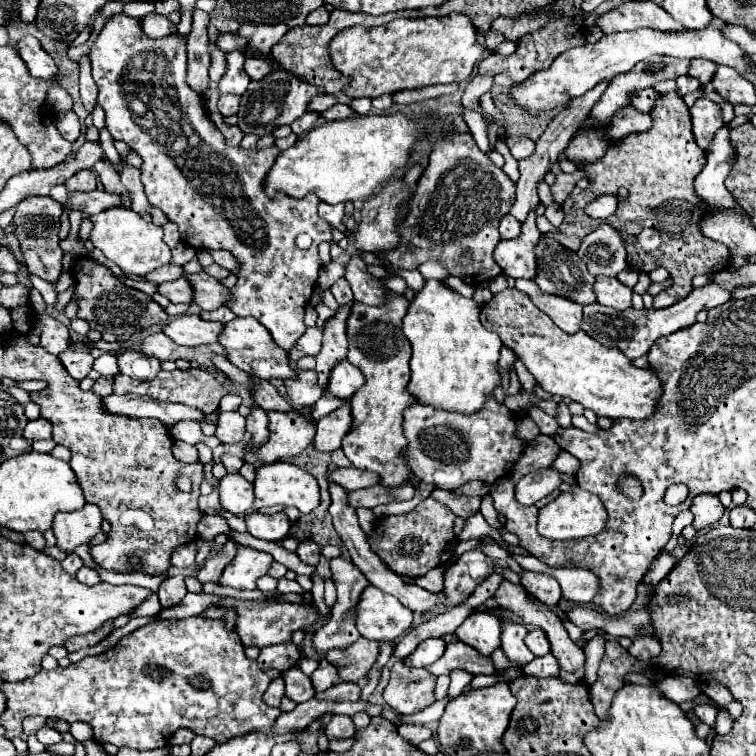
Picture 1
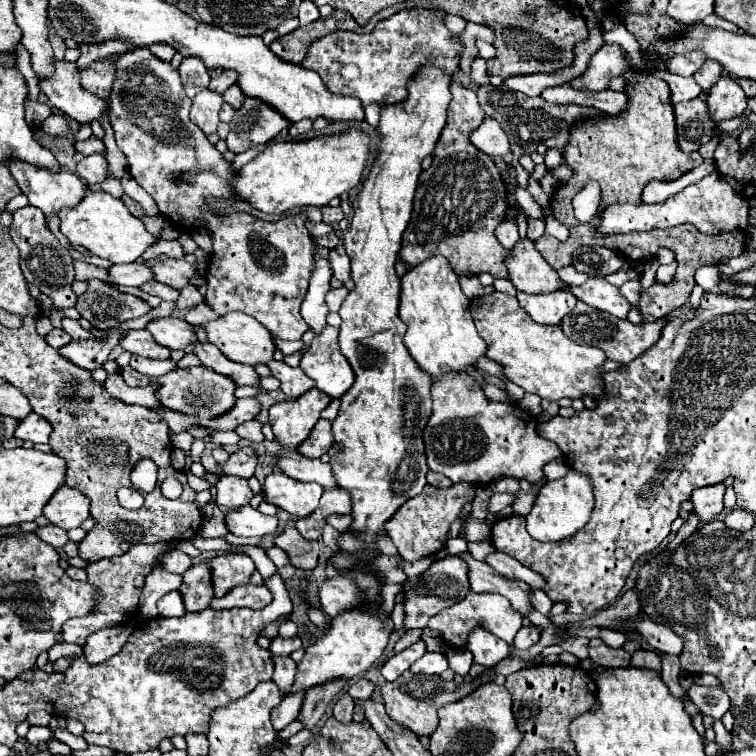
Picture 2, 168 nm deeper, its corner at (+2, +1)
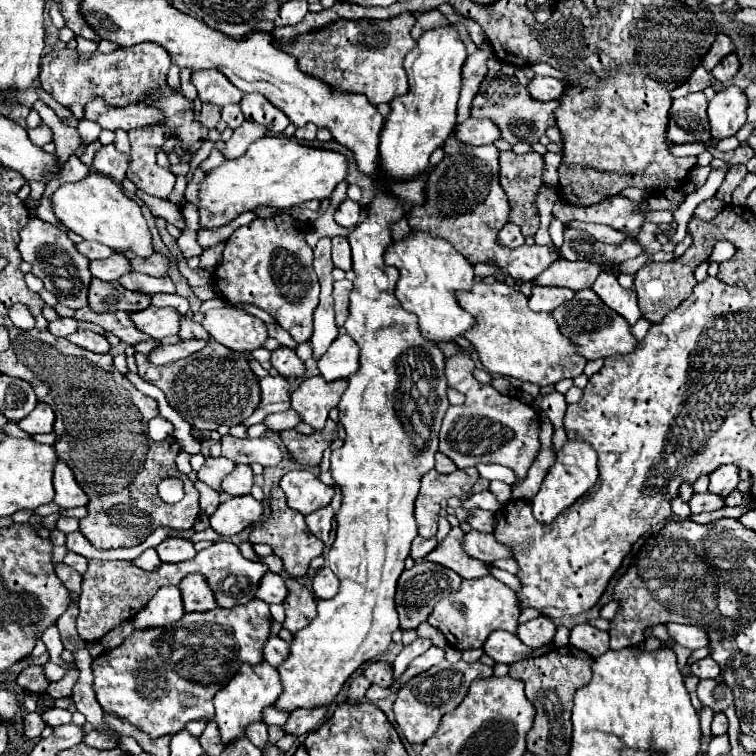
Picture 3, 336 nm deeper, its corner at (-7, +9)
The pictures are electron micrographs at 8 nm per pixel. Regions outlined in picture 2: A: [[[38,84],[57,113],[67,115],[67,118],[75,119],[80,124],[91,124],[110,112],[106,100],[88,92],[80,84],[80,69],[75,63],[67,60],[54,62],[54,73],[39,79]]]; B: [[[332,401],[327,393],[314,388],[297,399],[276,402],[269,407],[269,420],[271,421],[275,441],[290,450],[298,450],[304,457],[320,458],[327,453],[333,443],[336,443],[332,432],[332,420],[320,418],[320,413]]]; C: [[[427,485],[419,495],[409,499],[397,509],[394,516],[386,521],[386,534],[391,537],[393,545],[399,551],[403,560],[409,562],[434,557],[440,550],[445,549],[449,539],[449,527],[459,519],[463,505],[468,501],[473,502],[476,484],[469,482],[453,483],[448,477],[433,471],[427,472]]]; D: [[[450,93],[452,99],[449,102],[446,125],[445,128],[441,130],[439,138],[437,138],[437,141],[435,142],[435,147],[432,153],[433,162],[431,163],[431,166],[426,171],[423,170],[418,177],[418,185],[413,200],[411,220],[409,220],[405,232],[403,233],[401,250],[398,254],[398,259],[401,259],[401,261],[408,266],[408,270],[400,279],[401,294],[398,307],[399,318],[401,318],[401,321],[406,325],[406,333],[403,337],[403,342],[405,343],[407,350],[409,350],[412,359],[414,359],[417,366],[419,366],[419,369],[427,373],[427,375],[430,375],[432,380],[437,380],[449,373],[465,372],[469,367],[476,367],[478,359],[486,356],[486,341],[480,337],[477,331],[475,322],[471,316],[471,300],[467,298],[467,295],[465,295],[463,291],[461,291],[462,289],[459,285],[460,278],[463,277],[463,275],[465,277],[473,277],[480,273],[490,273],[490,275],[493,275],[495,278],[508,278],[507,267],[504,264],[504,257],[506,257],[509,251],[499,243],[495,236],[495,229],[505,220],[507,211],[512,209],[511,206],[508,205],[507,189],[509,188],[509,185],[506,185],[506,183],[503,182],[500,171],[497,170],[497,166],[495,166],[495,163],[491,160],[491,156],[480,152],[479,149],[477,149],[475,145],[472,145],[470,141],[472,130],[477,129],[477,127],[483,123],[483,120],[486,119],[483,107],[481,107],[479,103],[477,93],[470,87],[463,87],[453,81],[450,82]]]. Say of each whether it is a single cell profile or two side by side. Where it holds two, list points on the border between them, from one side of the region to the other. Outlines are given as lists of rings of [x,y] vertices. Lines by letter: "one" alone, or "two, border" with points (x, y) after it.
A: one
B: two, border (319, 417), (310, 433), (296, 449)
C: two, border (427, 484), (439, 488), (454, 484)
D: two, border (408, 267), (414, 266), (430, 256), (440, 255), (448, 262), (459, 278)

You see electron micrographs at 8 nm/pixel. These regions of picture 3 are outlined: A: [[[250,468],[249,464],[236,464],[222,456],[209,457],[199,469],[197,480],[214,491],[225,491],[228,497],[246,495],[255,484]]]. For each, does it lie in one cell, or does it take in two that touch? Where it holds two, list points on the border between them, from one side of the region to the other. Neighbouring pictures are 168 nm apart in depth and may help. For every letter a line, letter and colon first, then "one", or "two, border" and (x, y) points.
A: two, border (237, 464), (220, 482), (221, 489)

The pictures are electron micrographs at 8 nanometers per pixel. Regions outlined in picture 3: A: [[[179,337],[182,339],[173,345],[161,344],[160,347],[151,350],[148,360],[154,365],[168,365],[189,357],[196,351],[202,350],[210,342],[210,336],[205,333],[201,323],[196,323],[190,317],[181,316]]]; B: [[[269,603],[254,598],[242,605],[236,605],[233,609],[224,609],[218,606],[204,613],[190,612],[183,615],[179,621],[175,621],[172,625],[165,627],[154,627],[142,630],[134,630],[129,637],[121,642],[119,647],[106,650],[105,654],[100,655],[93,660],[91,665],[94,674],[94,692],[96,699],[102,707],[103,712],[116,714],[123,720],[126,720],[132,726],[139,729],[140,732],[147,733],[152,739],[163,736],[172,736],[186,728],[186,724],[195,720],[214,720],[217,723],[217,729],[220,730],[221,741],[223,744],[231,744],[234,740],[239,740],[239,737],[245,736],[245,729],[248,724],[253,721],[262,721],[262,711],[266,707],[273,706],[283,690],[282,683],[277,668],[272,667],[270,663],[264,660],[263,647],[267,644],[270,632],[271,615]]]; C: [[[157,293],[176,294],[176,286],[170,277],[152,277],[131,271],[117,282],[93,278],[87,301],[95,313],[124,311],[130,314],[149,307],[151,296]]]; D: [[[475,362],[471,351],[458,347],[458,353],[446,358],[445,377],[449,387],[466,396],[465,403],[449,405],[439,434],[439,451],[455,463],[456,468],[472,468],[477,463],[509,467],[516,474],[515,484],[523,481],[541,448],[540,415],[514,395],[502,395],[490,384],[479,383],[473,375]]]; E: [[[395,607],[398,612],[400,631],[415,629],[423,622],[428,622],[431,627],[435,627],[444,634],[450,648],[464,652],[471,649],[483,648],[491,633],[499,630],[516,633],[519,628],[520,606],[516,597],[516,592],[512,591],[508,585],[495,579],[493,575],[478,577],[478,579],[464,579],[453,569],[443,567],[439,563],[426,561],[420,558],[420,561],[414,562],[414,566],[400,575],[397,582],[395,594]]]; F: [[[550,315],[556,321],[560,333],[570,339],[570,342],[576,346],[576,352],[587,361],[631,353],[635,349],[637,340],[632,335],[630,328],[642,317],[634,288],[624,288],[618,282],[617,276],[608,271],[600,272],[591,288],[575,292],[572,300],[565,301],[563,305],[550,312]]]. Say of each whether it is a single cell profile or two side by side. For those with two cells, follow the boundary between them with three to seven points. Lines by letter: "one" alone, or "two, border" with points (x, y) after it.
A: two, border (182, 340), (202, 338), (209, 341)
B: two, border (264, 661), (256, 664), (244, 663), (212, 698), (214, 707), (213, 719)
C: two, border (117, 282), (129, 290), (151, 295)
D: one
E: two, border (462, 580), (454, 592), (441, 599), (433, 607), (427, 617), (427, 621)
F: two, border (591, 287), (610, 308), (630, 326)

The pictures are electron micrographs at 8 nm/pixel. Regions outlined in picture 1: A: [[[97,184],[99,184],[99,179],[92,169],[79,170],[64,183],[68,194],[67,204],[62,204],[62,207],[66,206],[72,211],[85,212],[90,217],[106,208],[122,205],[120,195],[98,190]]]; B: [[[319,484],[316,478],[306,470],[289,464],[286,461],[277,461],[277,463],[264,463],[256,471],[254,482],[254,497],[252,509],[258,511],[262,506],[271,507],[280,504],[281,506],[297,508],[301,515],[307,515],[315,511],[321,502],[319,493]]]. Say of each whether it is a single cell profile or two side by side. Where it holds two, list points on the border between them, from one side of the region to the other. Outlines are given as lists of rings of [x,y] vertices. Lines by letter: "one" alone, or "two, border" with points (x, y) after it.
A: two, border (96, 189), (82, 191), (68, 192)
B: one

